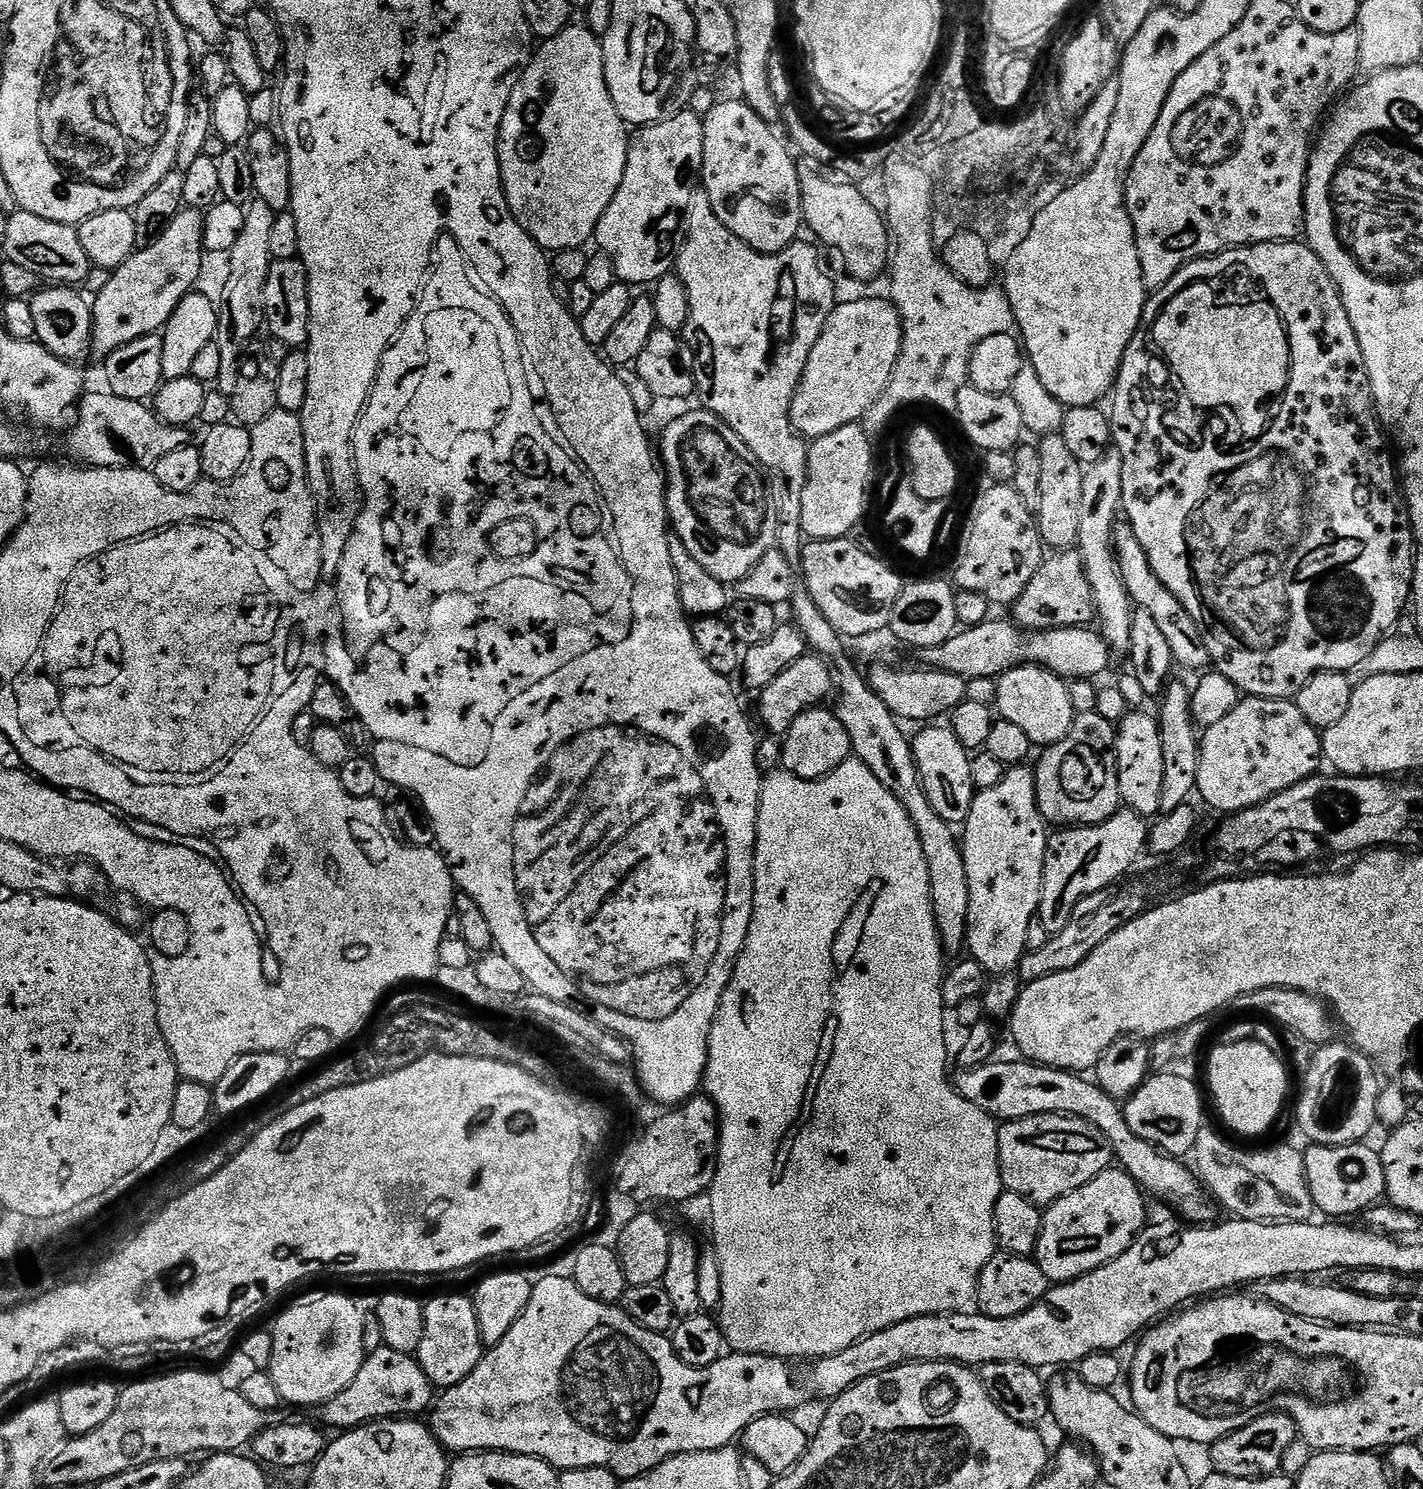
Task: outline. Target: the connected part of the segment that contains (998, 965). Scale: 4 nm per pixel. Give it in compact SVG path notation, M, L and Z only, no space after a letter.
M1028 766L1009 767L998 786L979 789L970 806L968 819L962 825L962 831L966 878L970 886L967 951L971 959L983 966L985 973L1015 973L1028 946L1030 922L1037 919L1040 910L1044 889L1044 863L1050 835L1049 825L1039 812L1036 801L1033 769Z

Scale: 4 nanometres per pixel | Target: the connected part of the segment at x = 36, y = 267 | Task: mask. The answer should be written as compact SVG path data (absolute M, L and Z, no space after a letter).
M16 210L8 217L6 226L6 246L3 255L18 266L26 266L26 270L34 270L41 281L55 282L60 286L80 286L87 281L88 271L93 264L86 258L86 250L82 250L79 231L73 225L50 222L46 218L38 218L38 214L30 214Z

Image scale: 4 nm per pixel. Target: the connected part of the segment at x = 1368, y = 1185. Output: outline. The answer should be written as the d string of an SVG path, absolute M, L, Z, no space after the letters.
M1309 1143L1303 1149L1304 1173L1308 1179L1308 1189L1312 1195L1313 1205L1325 1212L1328 1218L1352 1218L1355 1212L1367 1213L1368 1209L1379 1205L1382 1197L1387 1193L1386 1174L1382 1166L1382 1158L1379 1151L1374 1147L1367 1148L1367 1143L1343 1144L1342 1146L1322 1146L1321 1144Z

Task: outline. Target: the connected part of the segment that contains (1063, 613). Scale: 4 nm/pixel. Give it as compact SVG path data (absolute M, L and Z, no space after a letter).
M1060 550L1049 555L1034 574L1034 578L1030 578L1030 586L1026 586L1026 590L1022 590L1020 599L1011 605L1010 612L1013 612L1011 615L1014 617L1015 623L1025 630L1043 630L1046 628L1076 630L1087 625L1088 619L1093 619L1094 616L1094 603L1092 601L1092 586L1088 581L1087 573L1084 572L1084 559L1080 556L1079 551Z

